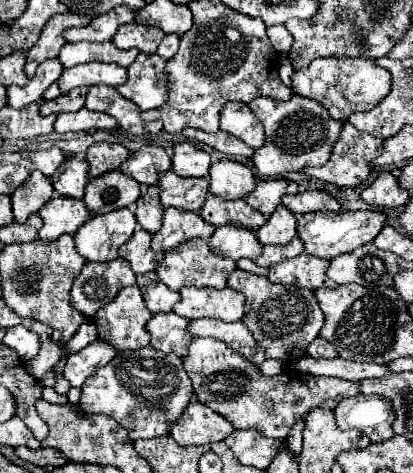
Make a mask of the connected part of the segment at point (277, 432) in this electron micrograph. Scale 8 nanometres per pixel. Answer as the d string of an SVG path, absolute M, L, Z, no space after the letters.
M193 339L183 365L193 381L195 395L203 405L219 415L225 415L235 429L257 429L265 437L273 439L287 439L293 423L305 417L309 409L335 409L345 397L357 395L359 385L337 377L317 377L293 371L283 371L277 377L265 377L257 365L217 339Z

